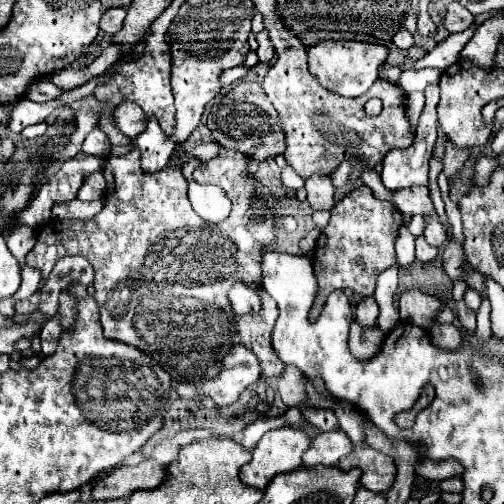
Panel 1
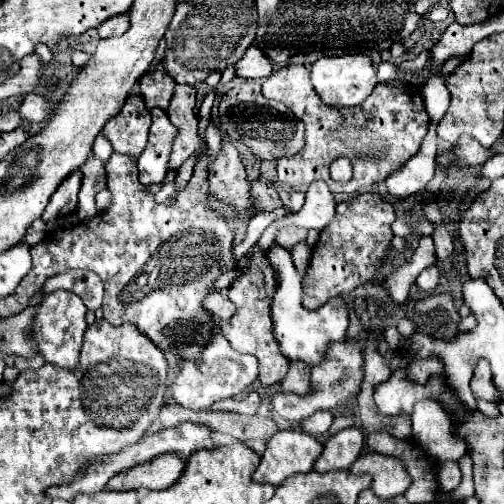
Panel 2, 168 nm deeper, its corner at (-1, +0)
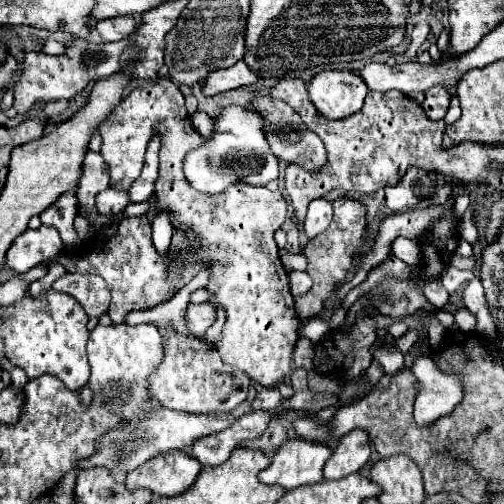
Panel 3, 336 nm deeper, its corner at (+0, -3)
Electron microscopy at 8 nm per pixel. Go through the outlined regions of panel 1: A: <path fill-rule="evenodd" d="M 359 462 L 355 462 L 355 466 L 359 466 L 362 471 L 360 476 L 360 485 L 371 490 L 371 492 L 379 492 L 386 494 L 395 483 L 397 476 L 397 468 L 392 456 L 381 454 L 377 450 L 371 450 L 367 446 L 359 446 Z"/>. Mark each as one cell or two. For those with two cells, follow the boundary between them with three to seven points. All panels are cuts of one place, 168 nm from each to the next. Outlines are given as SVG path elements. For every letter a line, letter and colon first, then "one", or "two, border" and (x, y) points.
A: one

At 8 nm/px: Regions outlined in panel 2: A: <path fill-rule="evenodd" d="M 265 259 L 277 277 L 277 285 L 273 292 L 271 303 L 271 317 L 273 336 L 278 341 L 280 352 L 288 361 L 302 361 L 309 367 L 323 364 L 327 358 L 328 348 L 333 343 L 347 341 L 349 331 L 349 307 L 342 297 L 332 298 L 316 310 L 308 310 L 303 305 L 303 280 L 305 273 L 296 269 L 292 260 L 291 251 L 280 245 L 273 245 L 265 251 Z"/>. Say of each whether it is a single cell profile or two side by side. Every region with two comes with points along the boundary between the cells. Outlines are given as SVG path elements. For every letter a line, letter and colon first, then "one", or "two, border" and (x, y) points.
A: one

